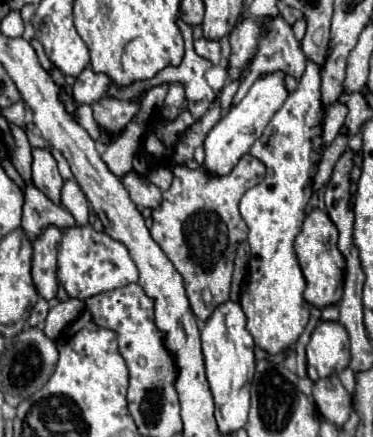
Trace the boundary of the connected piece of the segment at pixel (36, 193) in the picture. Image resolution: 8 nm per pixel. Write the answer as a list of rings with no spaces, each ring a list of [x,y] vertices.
[[[27,184],[23,196],[25,204],[23,204],[21,228],[25,232],[39,234],[47,224],[55,224],[57,228],[67,228],[75,224],[73,216],[65,208],[53,204],[41,190],[35,188],[35,184]]]

